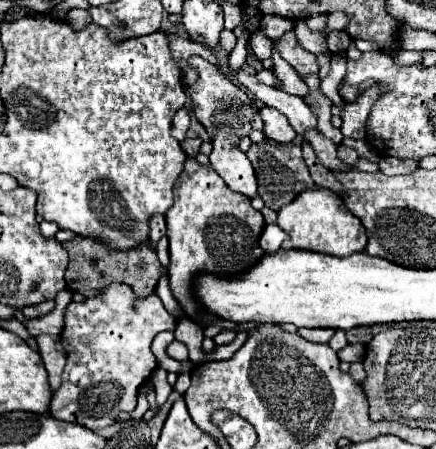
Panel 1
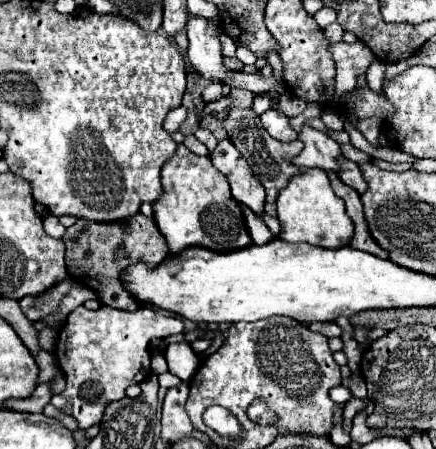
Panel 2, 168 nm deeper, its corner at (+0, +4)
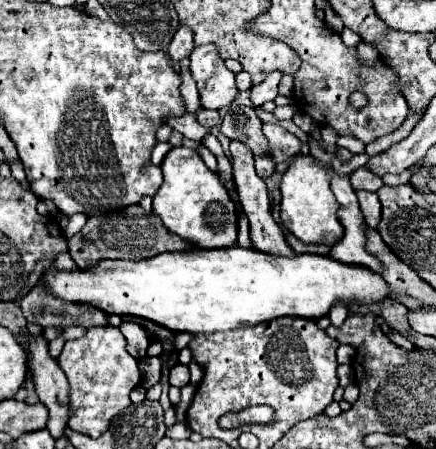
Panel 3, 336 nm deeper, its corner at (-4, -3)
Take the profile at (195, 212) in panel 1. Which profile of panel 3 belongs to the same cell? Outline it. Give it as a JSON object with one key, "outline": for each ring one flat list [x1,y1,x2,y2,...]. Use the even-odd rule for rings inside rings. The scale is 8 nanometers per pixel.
{"outline":[[172,147,166,153,160,169,164,173,164,183,154,195,154,213,162,217,164,225,172,233,192,241,202,249,234,245,238,233,236,207,218,175,204,165,200,155,188,147]]}

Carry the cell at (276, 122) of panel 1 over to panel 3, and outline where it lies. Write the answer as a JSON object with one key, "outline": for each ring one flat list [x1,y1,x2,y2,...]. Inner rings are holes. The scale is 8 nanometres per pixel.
{"outline":[[264,123,262,131,268,139,268,155,274,159,274,163,284,163,286,159,300,153,300,147,302,147,300,139,290,131,282,129,280,125]]}

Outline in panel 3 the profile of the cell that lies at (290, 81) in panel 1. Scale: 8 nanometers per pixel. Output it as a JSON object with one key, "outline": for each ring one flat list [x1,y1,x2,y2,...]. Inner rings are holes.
{"outline":[[212,43,200,45,192,51,190,73,196,81,202,109,220,111,238,95,234,73,226,69,222,59,218,59,218,51]]}

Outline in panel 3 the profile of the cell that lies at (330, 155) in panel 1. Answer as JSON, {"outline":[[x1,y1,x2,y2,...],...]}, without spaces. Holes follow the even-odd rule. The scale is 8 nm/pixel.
{"outline":[[358,191,358,201,360,201,360,209,364,213,364,219,368,223,370,229,378,229,380,223,380,199,376,193,368,193,368,191]]}

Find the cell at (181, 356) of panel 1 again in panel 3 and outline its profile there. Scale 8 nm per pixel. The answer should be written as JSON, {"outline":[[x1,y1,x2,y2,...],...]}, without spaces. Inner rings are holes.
{"outline":[[174,365,172,369,170,369,170,385,174,385,174,387,184,387,184,385,188,385,190,383,190,371,188,371,188,367,184,367,184,365]]}

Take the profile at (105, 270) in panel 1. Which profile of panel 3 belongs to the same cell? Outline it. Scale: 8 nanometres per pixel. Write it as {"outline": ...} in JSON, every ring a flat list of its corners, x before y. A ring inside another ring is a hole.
{"outline":[[140,205,124,207,120,213,90,217,86,225,68,239,68,249,78,267,90,267,102,259,130,259,140,261,148,257,156,257,166,251,184,251,194,247,186,239,180,239,178,235,170,233,162,219,156,213,144,213]]}

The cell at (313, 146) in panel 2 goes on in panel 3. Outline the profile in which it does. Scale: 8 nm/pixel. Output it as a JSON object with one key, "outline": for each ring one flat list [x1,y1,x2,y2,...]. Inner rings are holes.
{"outline":[[332,167,332,191,336,195,336,201,340,205,338,219,344,227,344,235,338,245,330,251,334,261,340,263,354,263,362,265,374,273,382,273,384,267,378,259,374,259,372,253,366,251,366,231,364,231,364,215,358,207,358,197,350,185,350,179,340,177]]}

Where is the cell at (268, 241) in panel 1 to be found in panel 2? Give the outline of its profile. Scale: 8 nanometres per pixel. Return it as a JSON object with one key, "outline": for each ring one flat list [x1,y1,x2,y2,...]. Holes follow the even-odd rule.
{"outline":[[240,204,240,206,242,206,242,210,244,210,246,224,248,224,248,228,250,228,250,236,252,236,252,240,254,240,254,244,264,244,264,242,268,242,268,240,274,240,274,234,272,234,270,228,266,226,266,222,264,222,258,214,254,214,248,206,244,206,244,204]]}

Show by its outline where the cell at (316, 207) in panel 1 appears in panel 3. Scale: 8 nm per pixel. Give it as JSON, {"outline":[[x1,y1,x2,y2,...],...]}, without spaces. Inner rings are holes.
{"outline":[[298,155,282,175,280,183,282,203,280,203,280,217,284,227,294,233,304,243,322,243,322,245,336,245,344,233,338,221,338,203,330,189,330,171,316,163,312,155]]}

